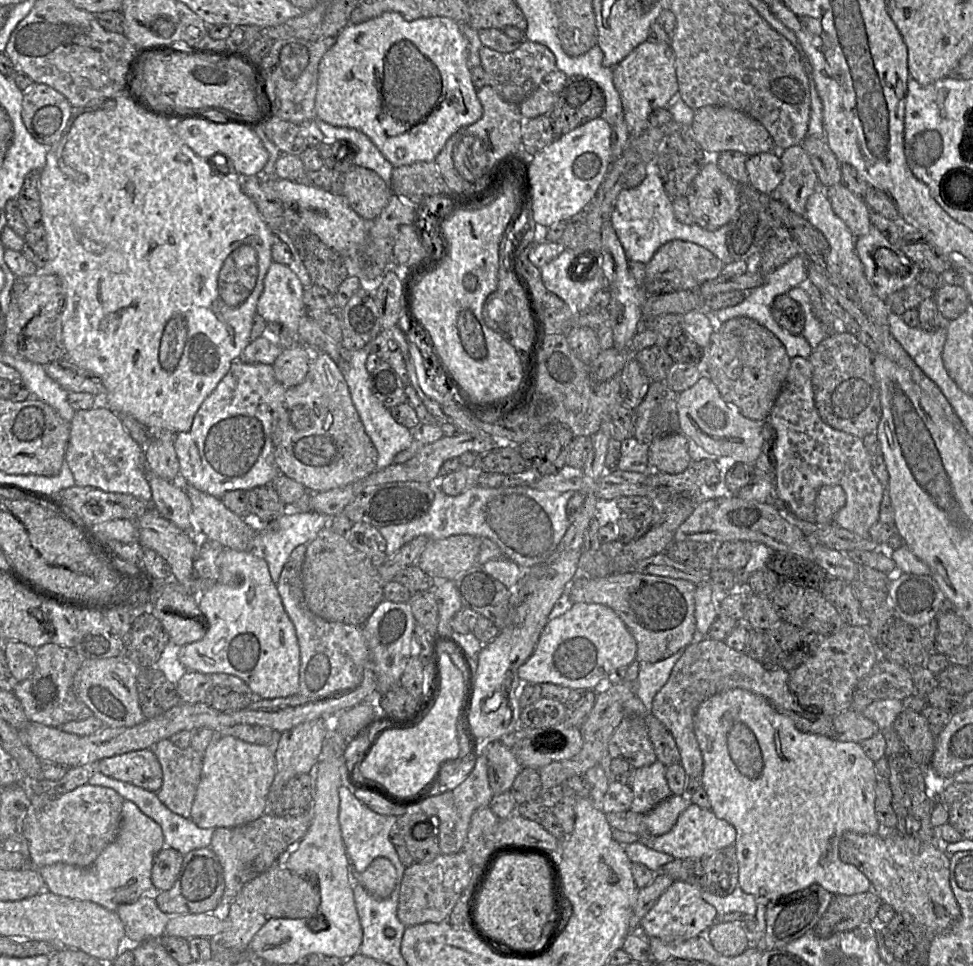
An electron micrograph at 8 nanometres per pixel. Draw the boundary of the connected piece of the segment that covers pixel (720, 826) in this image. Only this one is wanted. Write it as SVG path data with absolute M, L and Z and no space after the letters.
M689 803L686 810L679 816L675 826L667 833L650 838L640 838L638 835L612 829L613 839L621 845L640 841L645 846L665 852L677 858L701 859L706 855L735 844L737 832L735 827L724 819L718 818L711 809L705 809L697 804Z

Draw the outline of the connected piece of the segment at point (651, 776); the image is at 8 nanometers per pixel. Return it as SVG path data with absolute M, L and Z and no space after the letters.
M657 760L649 766L634 770L630 786L633 792L630 811L647 814L672 795L666 779L666 768L667 766Z

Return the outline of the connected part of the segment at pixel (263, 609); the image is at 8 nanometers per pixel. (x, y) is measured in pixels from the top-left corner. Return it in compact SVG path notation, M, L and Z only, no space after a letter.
M223 548L217 559L219 577L216 583L198 597L201 616L207 624L205 636L181 646L178 659L188 671L203 674L224 673L243 680L252 694L260 699L275 699L298 694L300 648L295 627L286 613L277 585L272 581L267 562L257 551Z

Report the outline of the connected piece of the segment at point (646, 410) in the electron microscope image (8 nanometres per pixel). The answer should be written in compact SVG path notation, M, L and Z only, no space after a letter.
M652 381L648 391L635 409L634 437L650 444L656 439L680 432L678 395L666 381Z

